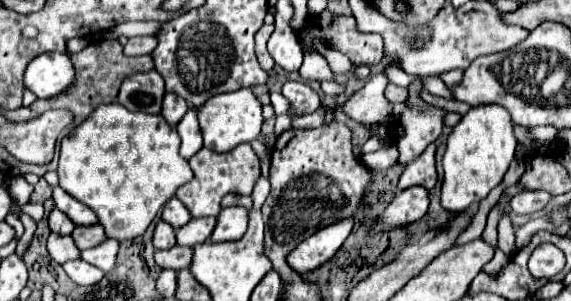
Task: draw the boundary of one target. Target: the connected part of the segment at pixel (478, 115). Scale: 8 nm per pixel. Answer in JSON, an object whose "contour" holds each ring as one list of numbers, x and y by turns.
{"contour":[[476,105,462,115,460,123,456,123,448,135,446,153,442,159,442,205,452,213,460,213,468,209,470,203,484,199,508,171,516,145,518,139,514,135,514,123,502,105]]}

